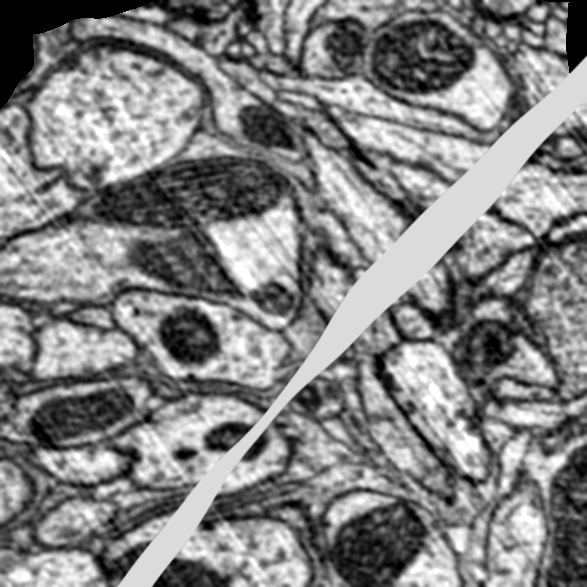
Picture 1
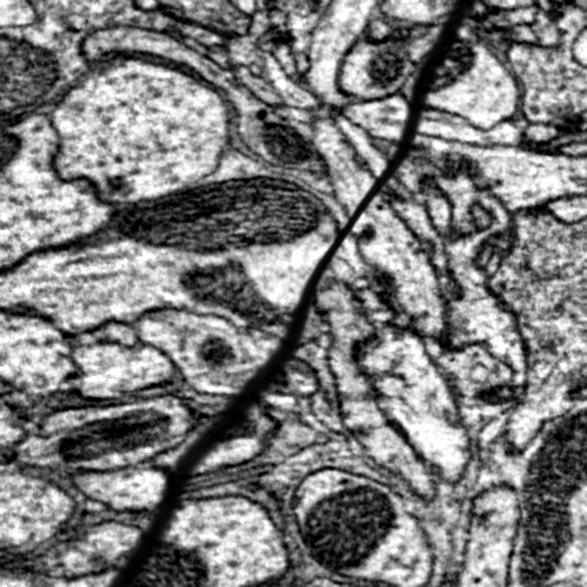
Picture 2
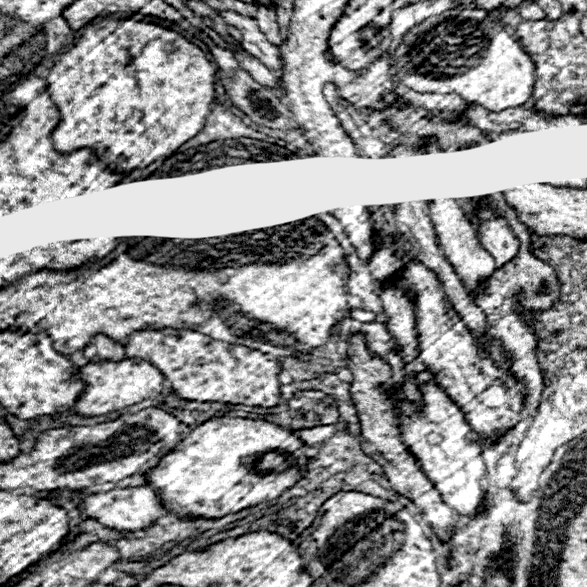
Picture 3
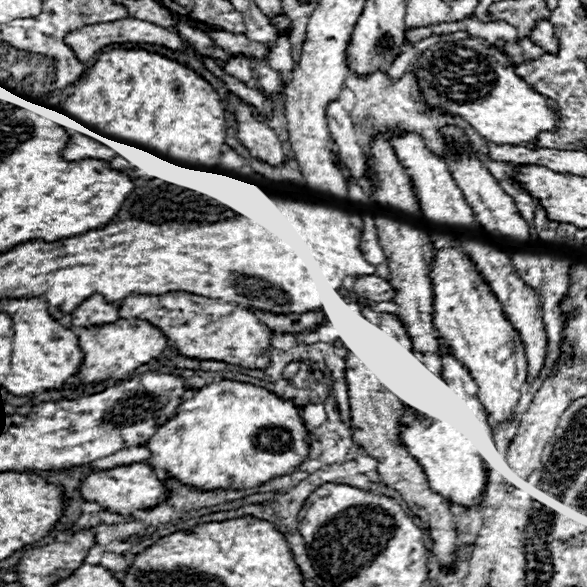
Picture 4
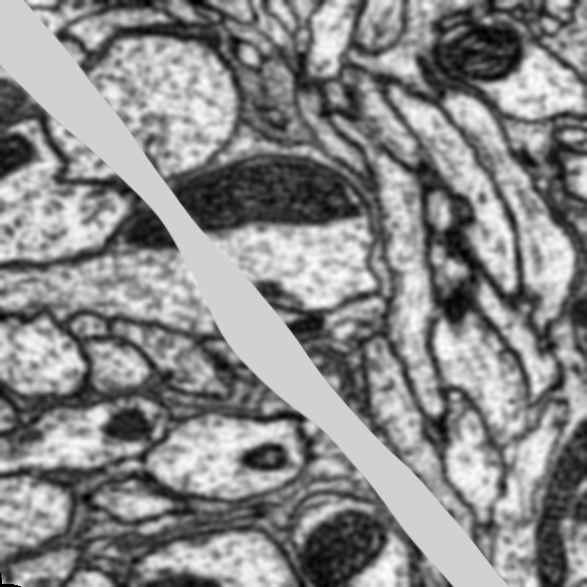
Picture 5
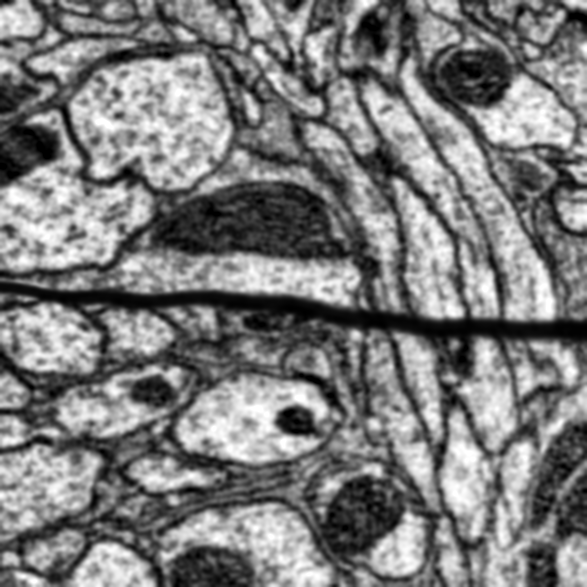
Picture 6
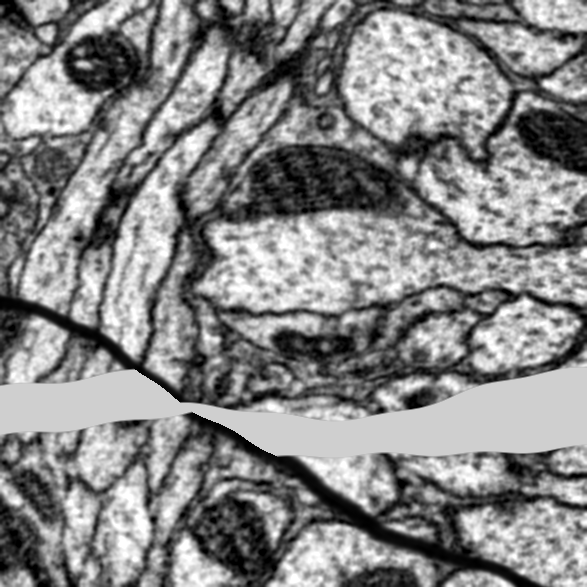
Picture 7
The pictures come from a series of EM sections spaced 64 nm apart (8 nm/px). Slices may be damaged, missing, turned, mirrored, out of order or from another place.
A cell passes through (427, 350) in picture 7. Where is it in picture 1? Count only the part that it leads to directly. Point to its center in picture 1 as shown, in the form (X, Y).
(67, 350)

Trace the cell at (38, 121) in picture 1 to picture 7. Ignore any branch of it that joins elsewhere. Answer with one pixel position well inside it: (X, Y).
(402, 72)

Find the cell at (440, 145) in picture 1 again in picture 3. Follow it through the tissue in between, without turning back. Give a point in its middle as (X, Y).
(549, 210)

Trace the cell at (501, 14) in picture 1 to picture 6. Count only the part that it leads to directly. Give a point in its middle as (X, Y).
(505, 5)

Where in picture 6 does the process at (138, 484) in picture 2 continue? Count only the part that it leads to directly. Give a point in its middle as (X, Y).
(157, 473)

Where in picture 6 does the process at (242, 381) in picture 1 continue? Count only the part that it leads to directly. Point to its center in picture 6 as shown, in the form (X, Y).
(194, 312)

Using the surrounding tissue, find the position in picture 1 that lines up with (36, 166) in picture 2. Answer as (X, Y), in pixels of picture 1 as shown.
(18, 151)

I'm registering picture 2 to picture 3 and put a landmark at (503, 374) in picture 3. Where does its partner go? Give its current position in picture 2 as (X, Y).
(489, 350)

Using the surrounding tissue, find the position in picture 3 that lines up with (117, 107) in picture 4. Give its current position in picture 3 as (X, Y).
(108, 70)

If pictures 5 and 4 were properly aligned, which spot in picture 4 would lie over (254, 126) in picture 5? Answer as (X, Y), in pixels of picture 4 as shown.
(244, 150)

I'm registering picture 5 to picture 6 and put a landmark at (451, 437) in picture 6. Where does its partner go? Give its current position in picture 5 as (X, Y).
(462, 445)

